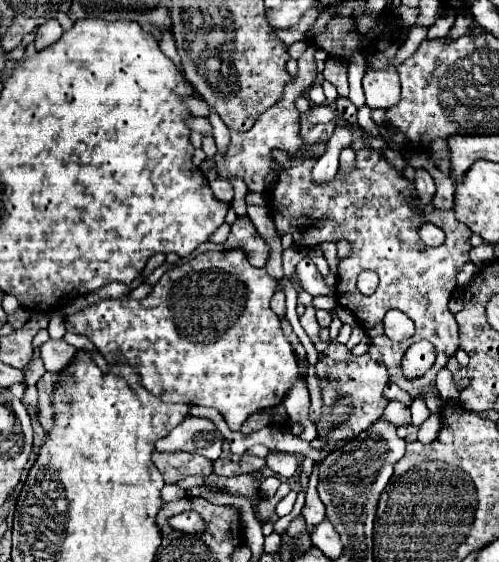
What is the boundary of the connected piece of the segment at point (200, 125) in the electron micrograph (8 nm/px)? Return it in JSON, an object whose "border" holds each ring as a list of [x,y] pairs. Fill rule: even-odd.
{"border":[[[191,116],[187,122],[189,122],[189,128],[191,128],[193,132],[199,132],[199,134],[203,134],[203,136],[213,136],[213,130],[211,130],[211,124],[209,124],[207,118],[193,118],[193,116]]]}

